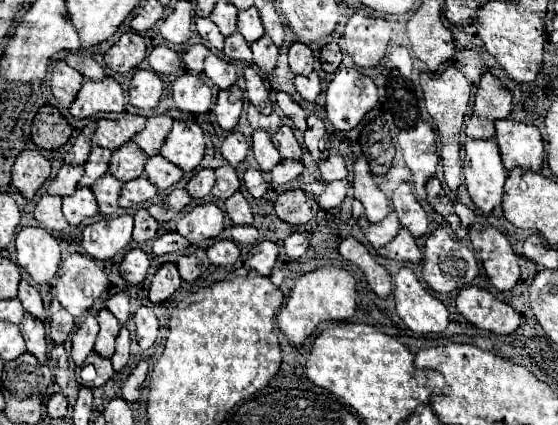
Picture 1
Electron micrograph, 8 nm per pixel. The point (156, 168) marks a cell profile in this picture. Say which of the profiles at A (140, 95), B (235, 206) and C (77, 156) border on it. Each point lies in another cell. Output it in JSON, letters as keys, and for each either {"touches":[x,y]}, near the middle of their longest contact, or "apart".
{"A":"apart","B":"apart","C":"apart"}

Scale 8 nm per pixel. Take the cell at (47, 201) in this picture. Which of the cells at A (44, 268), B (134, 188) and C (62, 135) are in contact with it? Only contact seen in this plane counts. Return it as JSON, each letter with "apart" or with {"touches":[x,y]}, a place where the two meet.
{"A":{"touches":[46,229]},"B":"apart","C":"apart"}

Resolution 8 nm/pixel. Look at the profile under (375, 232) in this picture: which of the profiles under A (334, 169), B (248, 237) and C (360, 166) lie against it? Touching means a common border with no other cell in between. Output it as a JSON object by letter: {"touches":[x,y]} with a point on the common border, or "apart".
{"A":"apart","B":"apart","C":{"touches":[378,221]}}

